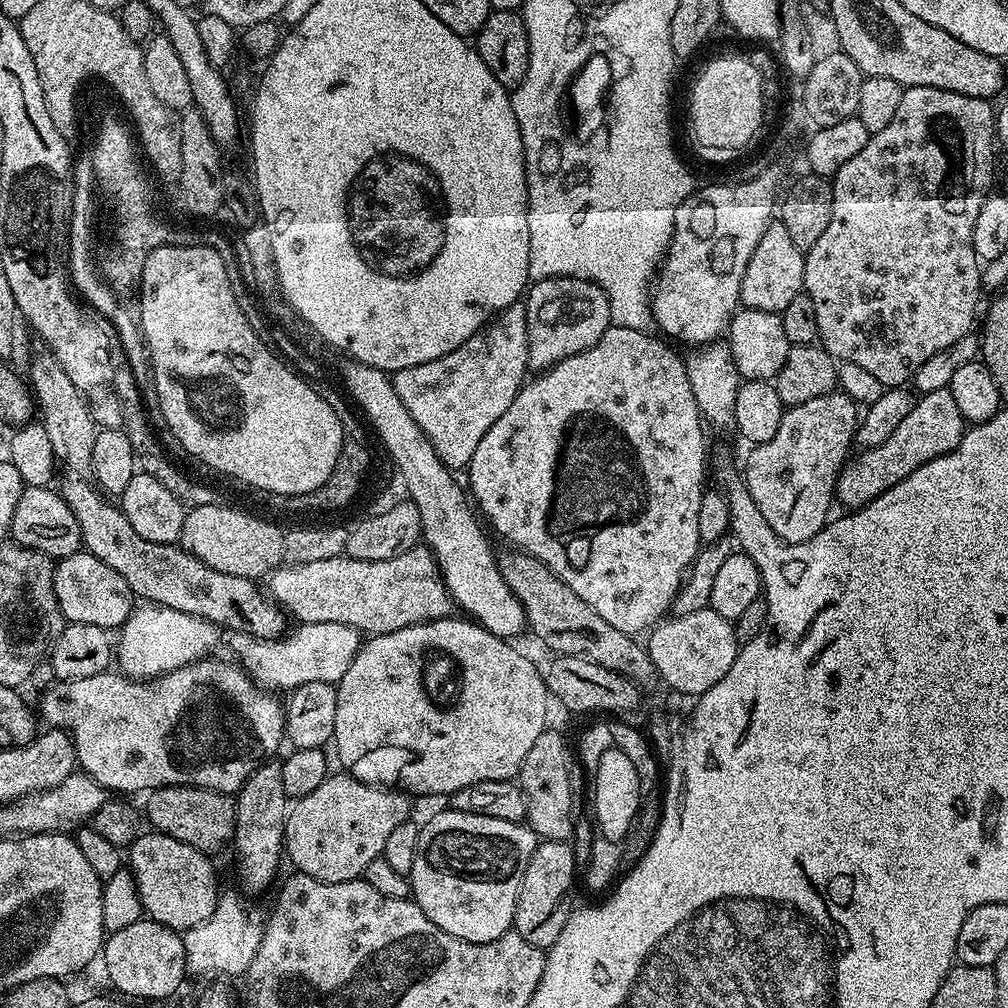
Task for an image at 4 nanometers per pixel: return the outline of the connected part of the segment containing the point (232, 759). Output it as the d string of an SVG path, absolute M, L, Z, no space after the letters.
M213 658L196 660L192 664L183 664L181 668L176 668L172 672L167 672L164 676L157 676L147 682L137 682L116 670L99 672L90 678L78 678L77 680L65 680L63 682L53 683L51 686L43 689L38 707L38 716L41 721L44 720L49 729L63 728L65 732L72 737L72 744L76 748L76 762L79 771L85 776L89 776L94 782L98 782L109 793L128 794L124 792L140 792L151 790L153 788L164 788L167 784L191 784L193 788L209 788L215 792L225 794L235 794L250 778L250 774L266 760L273 759L277 755L276 751L280 748L280 743L285 743L284 734L284 710L285 705L275 700L273 693L268 690L261 690L259 687L252 686L248 696L241 698L237 704L228 704L228 668L224 664L219 664Z

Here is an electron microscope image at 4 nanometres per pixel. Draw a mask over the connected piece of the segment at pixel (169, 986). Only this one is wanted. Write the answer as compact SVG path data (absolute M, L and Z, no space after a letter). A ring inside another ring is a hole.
M142 918L105 939L102 961L108 980L125 997L141 996L144 1000L164 1000L180 988L188 972L184 937L172 928L150 918Z

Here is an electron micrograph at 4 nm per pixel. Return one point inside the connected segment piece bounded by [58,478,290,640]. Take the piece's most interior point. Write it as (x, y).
(166, 575)

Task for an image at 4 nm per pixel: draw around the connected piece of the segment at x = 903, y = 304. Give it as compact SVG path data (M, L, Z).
M905 88L902 94L902 102L898 105L898 110L894 113L894 119L890 121L890 126L886 126L886 130L878 130L871 133L866 146L862 146L862 150L858 150L858 154L854 154L854 158L850 158L850 162L846 162L846 166L839 168L836 175L831 177L832 213L830 214L830 223L826 225L826 231L823 232L822 238L818 238L818 242L814 242L814 246L807 249L804 257L804 292L814 302L814 310L818 317L819 343L832 355L832 359L837 362L853 363L854 366L862 366L862 369L866 370L867 373L874 374L878 381L884 385L885 389L899 388L907 385L918 370L918 366L922 366L922 362L926 362L926 358L934 358L934 354L938 354L938 350L946 350L946 346L954 346L954 342L958 342L958 338L969 335L973 331L972 319L976 316L976 303L979 302L980 295L982 295L980 287L980 269L982 264L974 250L974 221L978 219L978 210L982 210L982 202L985 196L993 191L992 175L996 172L996 148L992 145L996 117L993 105L991 108L988 104L991 103L982 96L967 96L966 94L958 94L950 90L938 90L937 88Z

